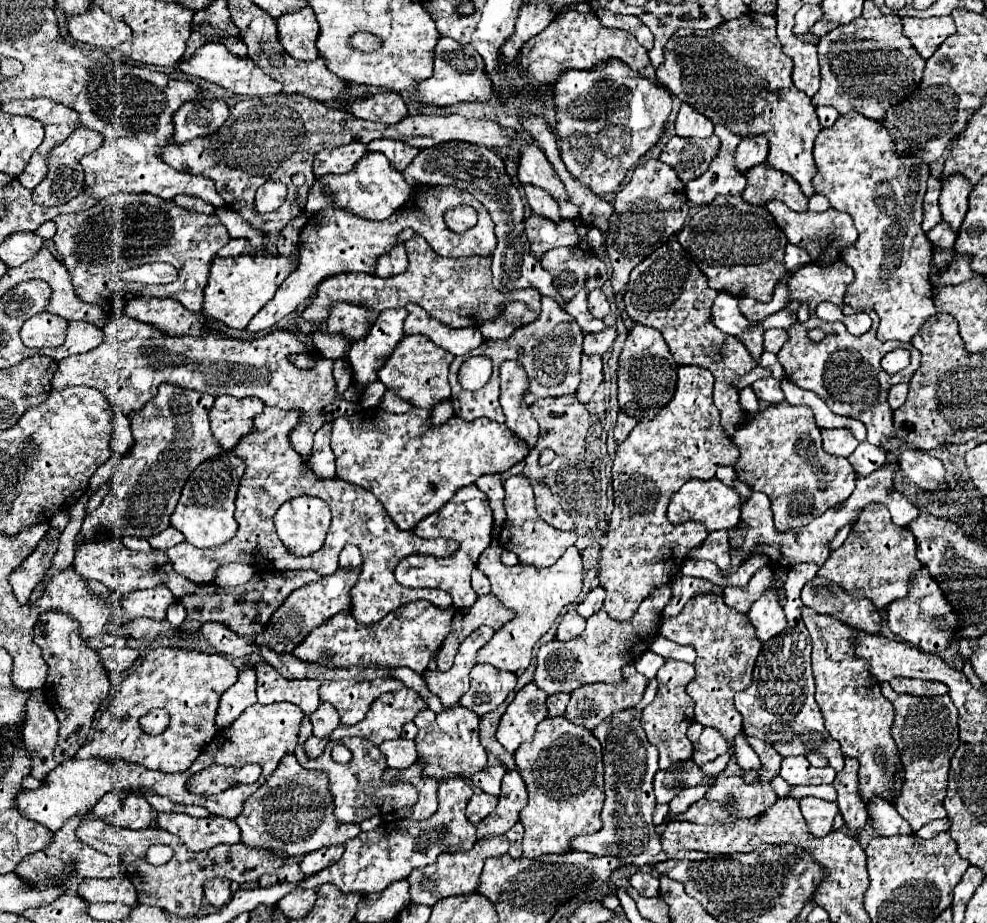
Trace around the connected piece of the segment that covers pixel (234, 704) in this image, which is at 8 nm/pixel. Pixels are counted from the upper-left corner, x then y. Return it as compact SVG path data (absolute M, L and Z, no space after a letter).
M244 663L238 681L226 689L226 693L220 699L218 715L216 715L216 725L218 729L228 727L246 707L256 703L256 673L254 665Z

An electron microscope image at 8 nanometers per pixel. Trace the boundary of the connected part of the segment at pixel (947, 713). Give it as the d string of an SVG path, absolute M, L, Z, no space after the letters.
M880 683L882 695L894 705L896 717L892 725L892 737L896 741L900 761L906 769L906 781L902 795L898 797L896 809L910 823L916 833L920 827L932 819L946 817L942 801L946 797L946 779L950 769L950 759L958 747L958 709L948 695L942 697L912 697L894 693L888 683Z

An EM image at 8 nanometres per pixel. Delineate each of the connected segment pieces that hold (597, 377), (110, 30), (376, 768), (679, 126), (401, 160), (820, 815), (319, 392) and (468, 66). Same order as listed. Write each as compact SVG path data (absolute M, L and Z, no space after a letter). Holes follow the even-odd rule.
M582 355L580 375L582 375L582 383L578 385L578 401L580 403L588 403L592 399L594 391L604 381L604 375L602 375L602 359L596 357L596 355L594 357Z
M92 3L86 13L66 15L66 27L76 41L102 49L120 49L120 45L132 35L122 19L112 17L96 3Z
M308 717L302 719L302 727L300 727L300 739L296 745L296 759L302 767L306 769L316 769L326 773L328 777L328 789L334 801L334 817L338 823L362 823L374 815L388 815L394 813L396 809L408 807L416 803L416 789L410 783L394 783L394 785L384 785L382 783L382 771L386 769L386 761L384 755L378 751L376 745L372 745L368 739L362 737L344 737L342 741L330 741L324 749L324 753L316 759L308 757L304 751L304 743L306 739L312 735L312 723ZM336 743L342 743L350 749L352 753L352 761L348 765L340 765L334 763L330 757L330 751Z
M682 105L676 117L676 135L680 137L710 137L714 133L714 125L702 113L698 113L690 105Z
M396 139L370 141L368 149L384 153L396 169L406 169L414 161L414 157L420 153L420 149L414 149L414 147L410 147L410 145L402 143L402 141L396 141Z
M802 797L800 799L802 815L810 827L810 833L816 837L824 837L832 831L832 821L838 815L838 805L832 801L816 799L816 797Z
M118 315L104 327L104 341L82 355L70 355L58 363L52 377L54 391L86 385L98 389L112 405L114 413L132 413L150 401L162 383L178 385L208 395L258 397L264 405L278 409L304 409L298 433L290 435L292 447L302 457L312 451L314 433L332 417L322 417L320 411L334 401L336 383L332 377L332 361L322 357L316 349L308 349L300 337L290 329L268 331L262 337L232 339L218 329L210 329L202 337L166 337L154 325L134 321L128 315ZM308 353L314 359L312 369L300 369L290 361L290 355Z
M440 37L440 41L434 47L434 75L426 81L422 81L416 89L416 99L430 105L456 105L462 101L470 103L484 103L494 99L494 87L492 81L486 75L482 57L468 49L466 45L460 45L458 41L450 37Z

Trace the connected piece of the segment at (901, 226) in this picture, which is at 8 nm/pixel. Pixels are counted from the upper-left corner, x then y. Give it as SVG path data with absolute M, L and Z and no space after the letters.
M846 113L836 119L828 129L822 129L814 141L816 175L812 187L818 195L824 195L836 211L848 213L858 229L858 241L842 251L842 261L854 269L856 277L846 293L846 305L872 307L880 317L876 337L880 341L896 339L910 343L910 339L922 329L922 325L936 313L934 293L928 283L930 271L930 241L922 231L922 197L926 193L926 181L930 169L926 163L914 157L898 157L888 131L880 121L870 121L860 113Z

